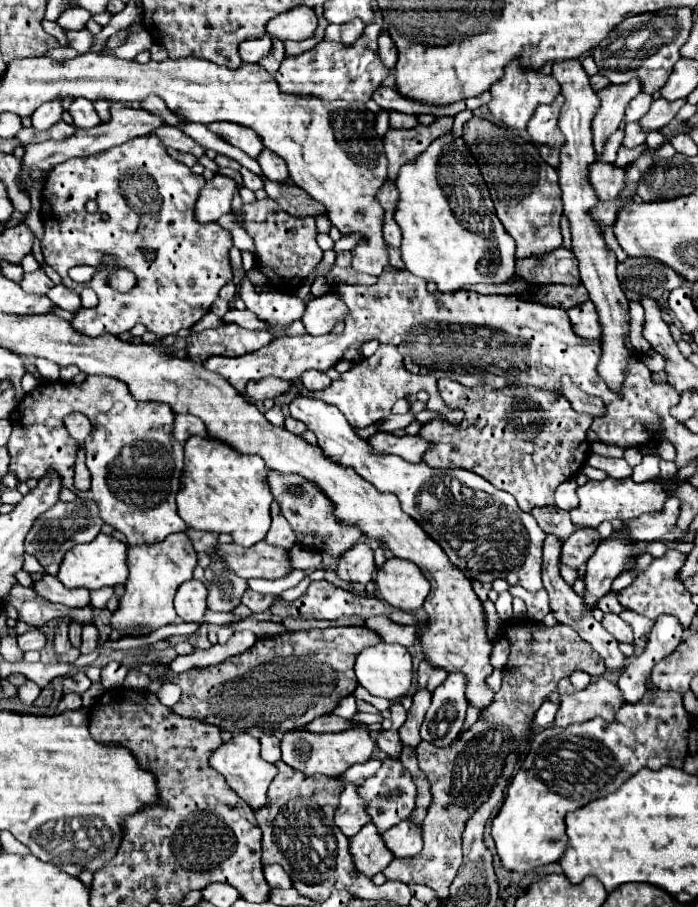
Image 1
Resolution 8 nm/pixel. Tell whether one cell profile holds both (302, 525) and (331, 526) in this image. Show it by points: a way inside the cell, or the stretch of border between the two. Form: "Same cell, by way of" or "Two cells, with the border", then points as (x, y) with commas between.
Same cell, by way of (315, 527)

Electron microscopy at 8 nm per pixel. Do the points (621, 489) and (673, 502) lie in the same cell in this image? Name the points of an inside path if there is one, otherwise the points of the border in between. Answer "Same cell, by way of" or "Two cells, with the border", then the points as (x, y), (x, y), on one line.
Two cells, with the border (619, 523), (621, 521), (635, 520), (638, 519), (640, 516), (649, 513), (659, 512), (663, 508), (663, 505), (666, 503), (667, 497)

